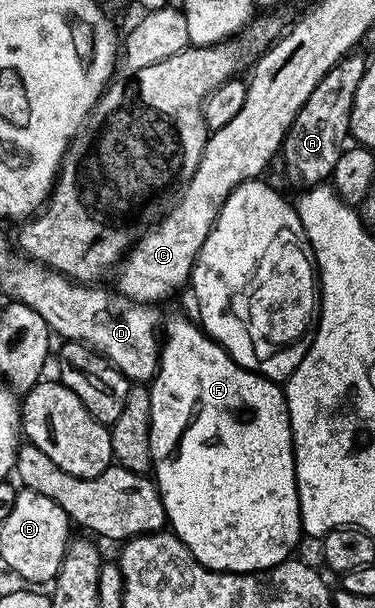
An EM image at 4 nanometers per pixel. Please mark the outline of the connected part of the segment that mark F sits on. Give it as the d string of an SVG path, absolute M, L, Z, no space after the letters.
M176 316L162 328L164 337L160 365L156 367L156 375L150 381L150 454L154 483L160 490L164 515L171 531L188 547L190 554L203 568L209 568L211 572L264 572L267 568L283 564L289 559L295 553L292 551L295 550L296 543L302 540L296 485L296 449L292 446L292 427L284 389L277 381L268 380L256 372L249 372L240 364L235 364L221 344L217 344L203 327L193 324L184 316Z

